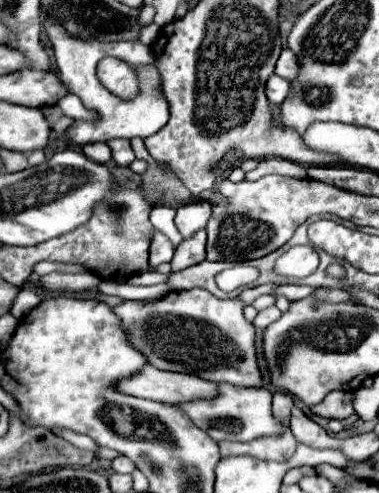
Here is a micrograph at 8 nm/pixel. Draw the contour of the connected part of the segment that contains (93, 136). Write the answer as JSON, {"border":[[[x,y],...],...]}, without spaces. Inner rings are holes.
{"border":[[[47,20],[45,26],[47,26],[47,34],[51,38],[53,50],[55,50],[55,60],[57,60],[61,80],[65,82],[65,86],[71,94],[81,98],[81,102],[87,110],[93,110],[97,114],[95,120],[91,120],[91,122],[75,120],[65,130],[65,138],[71,144],[83,146],[83,144],[91,144],[91,142],[107,142],[111,138],[135,138],[135,136],[147,138],[167,124],[169,106],[167,106],[167,100],[163,98],[163,94],[159,92],[159,74],[157,74],[157,68],[153,66],[153,58],[151,58],[153,54],[147,46],[143,46],[141,42],[95,42],[95,40],[85,42],[85,40],[77,40],[71,34],[67,34],[63,30],[63,26],[55,24],[53,20]],[[105,56],[113,56],[113,58],[119,58],[119,60],[131,64],[131,68],[139,74],[141,92],[133,100],[117,98],[97,80],[95,68],[97,68],[97,62]]]}

